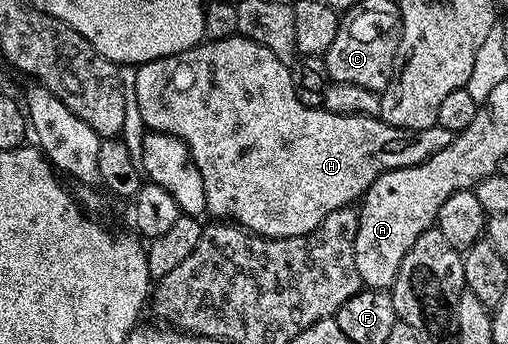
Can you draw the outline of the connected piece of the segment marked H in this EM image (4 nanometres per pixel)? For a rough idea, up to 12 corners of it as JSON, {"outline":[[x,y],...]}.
{"outline":[[246,36],[137,65],[206,211],[303,236],[439,124],[309,108]]}

